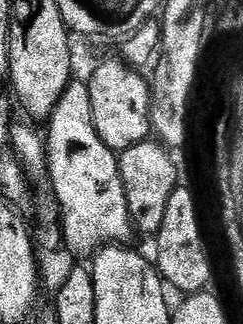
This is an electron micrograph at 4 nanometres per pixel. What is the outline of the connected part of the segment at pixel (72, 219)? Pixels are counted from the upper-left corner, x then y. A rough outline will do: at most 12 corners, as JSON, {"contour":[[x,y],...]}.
{"contour":[[85,146],[51,188],[66,251],[134,237],[118,161]]}

